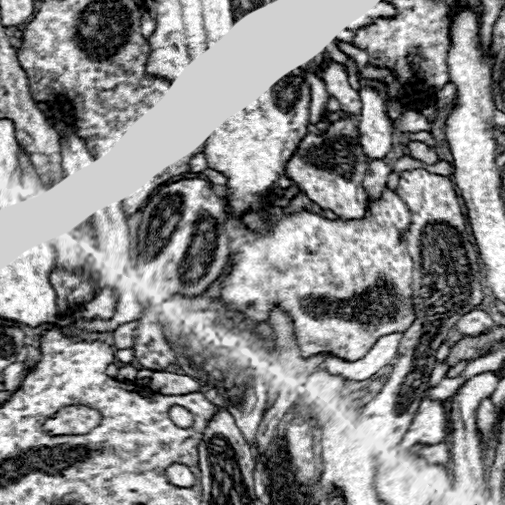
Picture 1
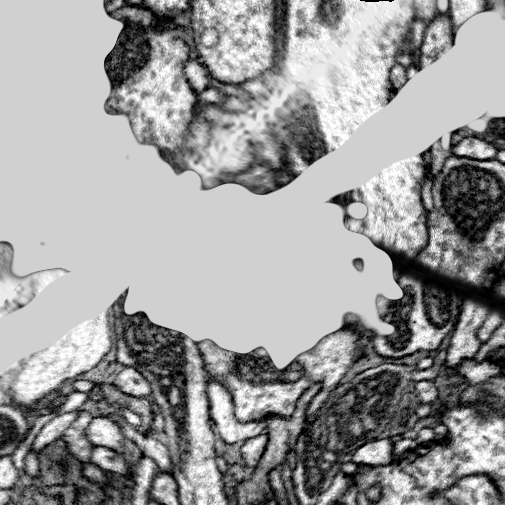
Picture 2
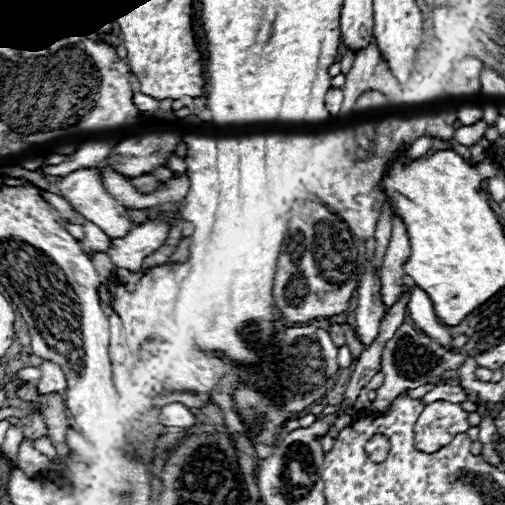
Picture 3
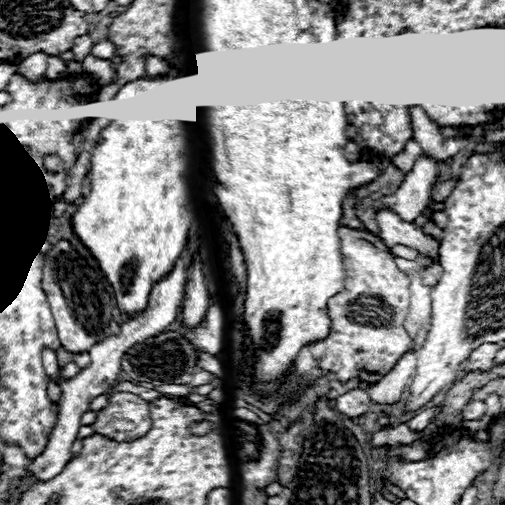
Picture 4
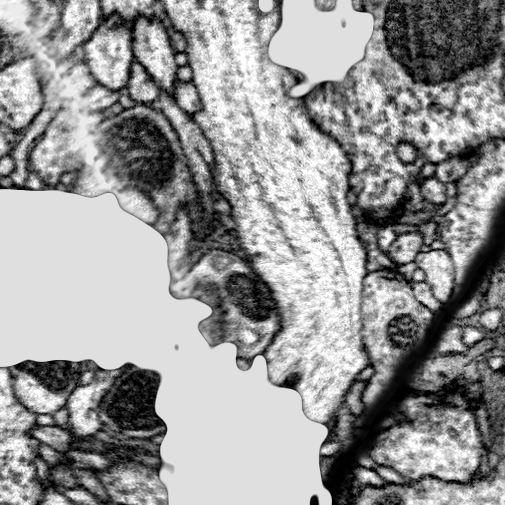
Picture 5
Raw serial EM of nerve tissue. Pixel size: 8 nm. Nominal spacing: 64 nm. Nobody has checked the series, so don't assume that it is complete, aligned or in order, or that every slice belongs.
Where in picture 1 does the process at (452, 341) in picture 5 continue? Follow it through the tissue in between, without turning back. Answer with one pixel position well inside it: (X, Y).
(474, 322)

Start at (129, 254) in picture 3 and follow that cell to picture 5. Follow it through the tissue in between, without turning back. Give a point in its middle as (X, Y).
(436, 265)

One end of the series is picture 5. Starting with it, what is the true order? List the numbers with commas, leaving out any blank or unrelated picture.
5, 4, 3, 2, 1

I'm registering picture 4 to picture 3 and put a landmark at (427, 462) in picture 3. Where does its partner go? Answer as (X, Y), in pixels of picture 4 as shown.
(133, 450)

